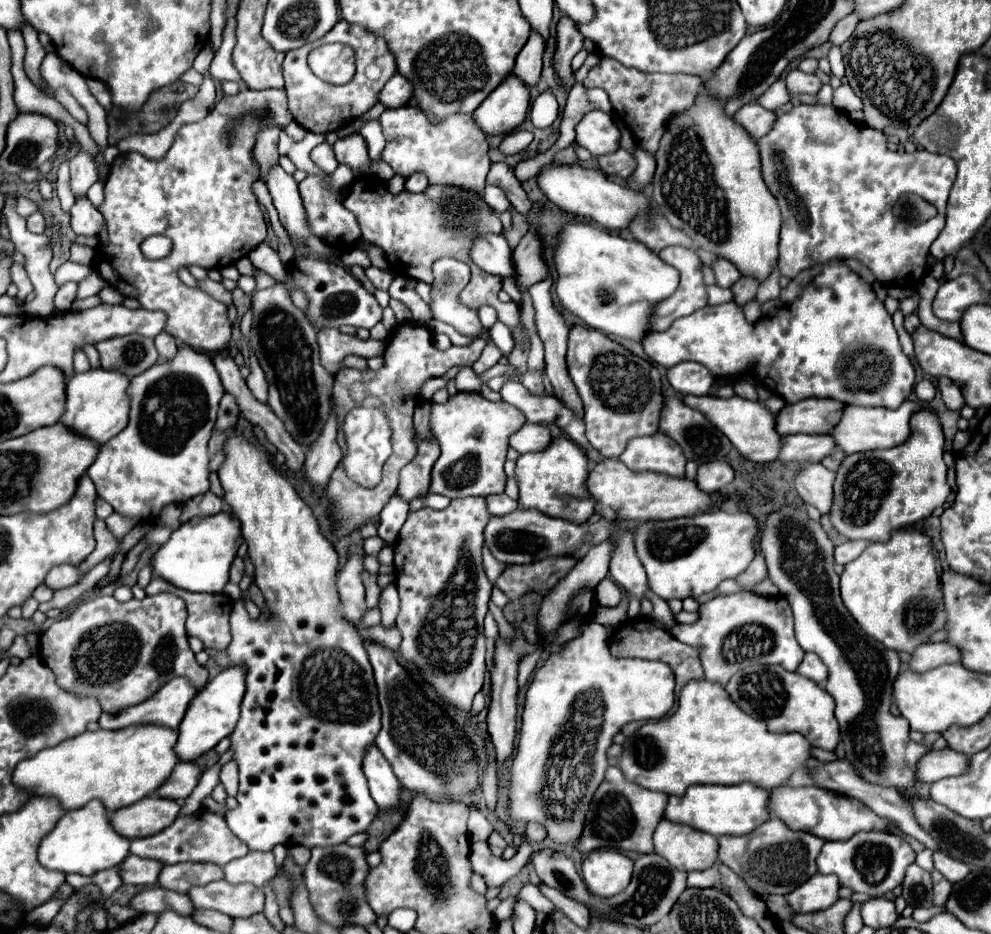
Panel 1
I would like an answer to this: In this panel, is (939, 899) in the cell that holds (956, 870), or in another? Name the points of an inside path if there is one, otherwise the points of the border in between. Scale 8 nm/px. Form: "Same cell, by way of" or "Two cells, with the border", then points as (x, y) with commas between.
Two cells, with the border (935, 868), (938, 871), (940, 871), (940, 873), (942, 873), (942, 875), (944, 875), (944, 877), (948, 879), (948, 881), (951, 881), (953, 884)

